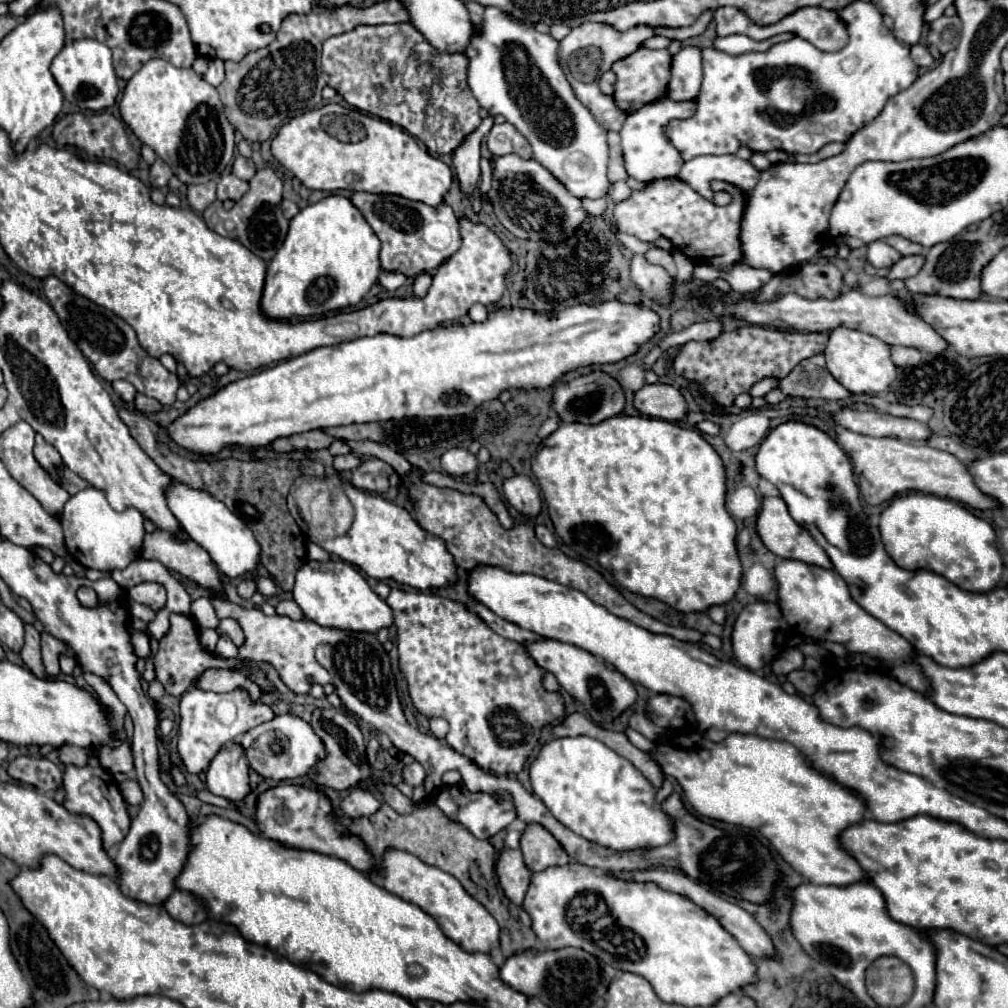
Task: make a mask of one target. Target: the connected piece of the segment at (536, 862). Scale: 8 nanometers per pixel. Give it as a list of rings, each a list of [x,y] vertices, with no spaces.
[[[528,825],[524,829],[520,839],[520,849],[524,853],[526,867],[534,873],[544,871],[548,867],[570,863],[568,853],[542,825]]]

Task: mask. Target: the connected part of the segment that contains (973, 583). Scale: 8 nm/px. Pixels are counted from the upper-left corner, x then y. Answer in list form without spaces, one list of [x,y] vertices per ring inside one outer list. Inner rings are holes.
[[[930,493],[898,495],[880,515],[880,533],[886,553],[904,569],[930,569],[964,591],[986,593],[1002,577],[1002,557],[990,523],[952,499]]]

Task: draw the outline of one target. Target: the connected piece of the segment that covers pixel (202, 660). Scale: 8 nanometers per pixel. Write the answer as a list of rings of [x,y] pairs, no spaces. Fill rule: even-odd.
[[[170,615],[170,631],[166,633],[166,637],[160,641],[158,645],[158,653],[154,655],[154,667],[156,667],[156,679],[164,683],[166,693],[170,695],[182,695],[186,689],[190,689],[190,685],[196,683],[196,679],[210,667],[236,667],[238,659],[222,659],[216,657],[212,653],[202,651],[200,643],[198,643],[198,625],[194,623],[194,619],[186,617],[186,615]]]

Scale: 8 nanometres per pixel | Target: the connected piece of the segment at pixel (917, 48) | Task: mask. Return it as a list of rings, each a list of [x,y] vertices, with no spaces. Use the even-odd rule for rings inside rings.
[[[920,43],[910,47],[910,55],[912,55],[912,61],[914,61],[918,67],[922,67],[922,69],[932,67],[932,63],[934,63],[930,51],[928,51],[924,45],[920,45]]]

